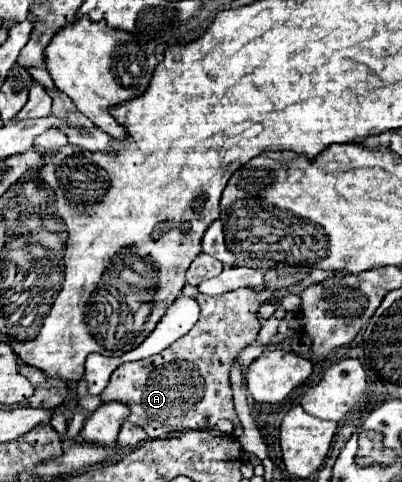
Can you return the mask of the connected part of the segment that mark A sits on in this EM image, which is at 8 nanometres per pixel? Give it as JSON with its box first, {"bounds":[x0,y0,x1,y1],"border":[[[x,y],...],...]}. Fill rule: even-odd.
{"bounds":[101,286,279,438],"border":[[[265,286],[261,290],[239,288],[217,298],[199,294],[199,322],[163,352],[115,368],[107,388],[101,394],[103,402],[125,402],[131,408],[129,420],[141,426],[149,438],[163,438],[167,434],[187,430],[209,430],[221,418],[235,426],[235,436],[241,436],[243,426],[235,424],[237,414],[233,408],[229,368],[233,358],[247,344],[251,344],[259,332],[259,306],[275,300],[279,300],[277,290]],[[219,332],[223,332],[223,338]]]}

